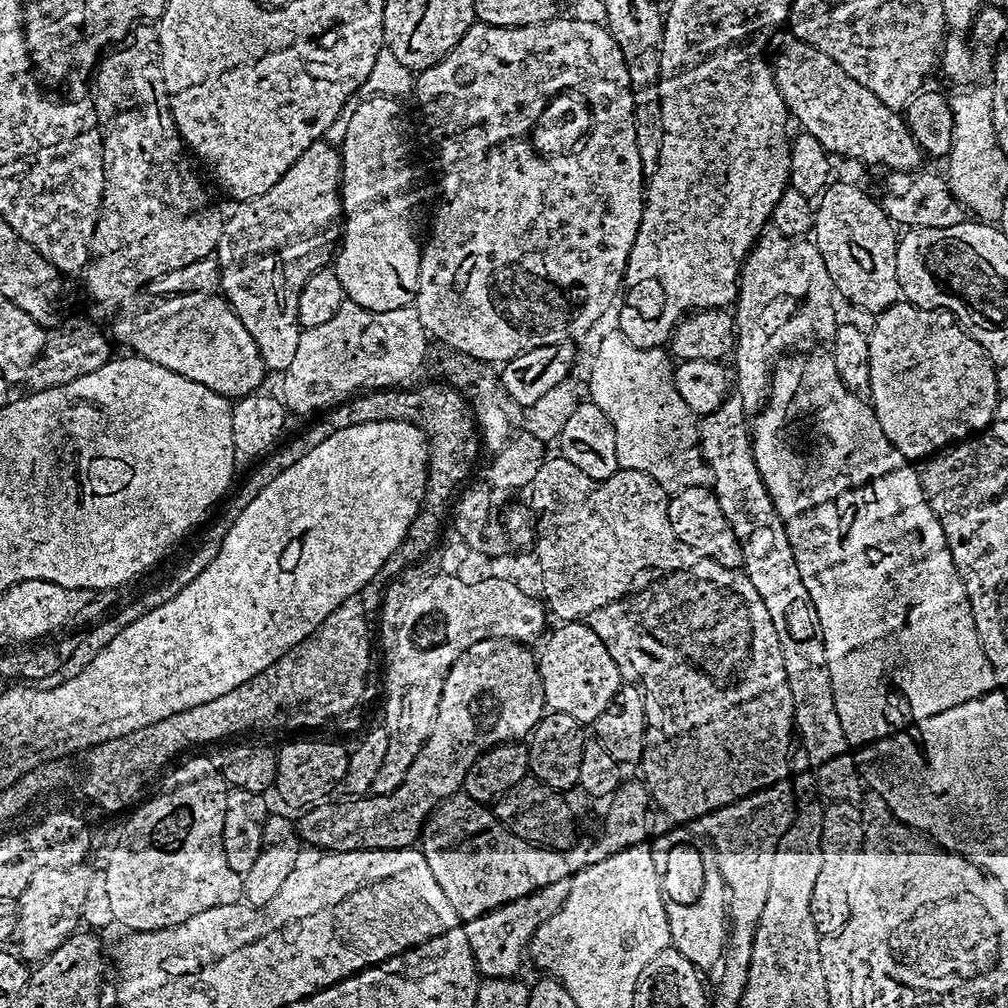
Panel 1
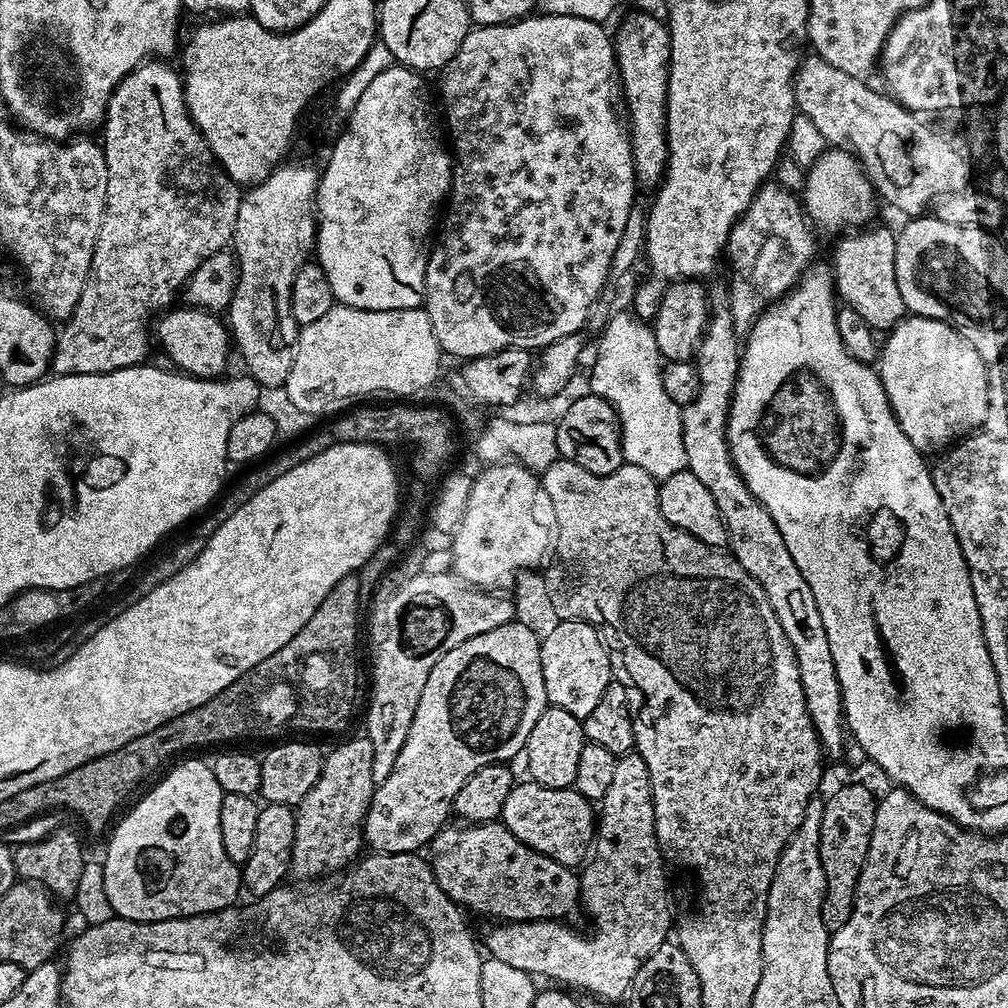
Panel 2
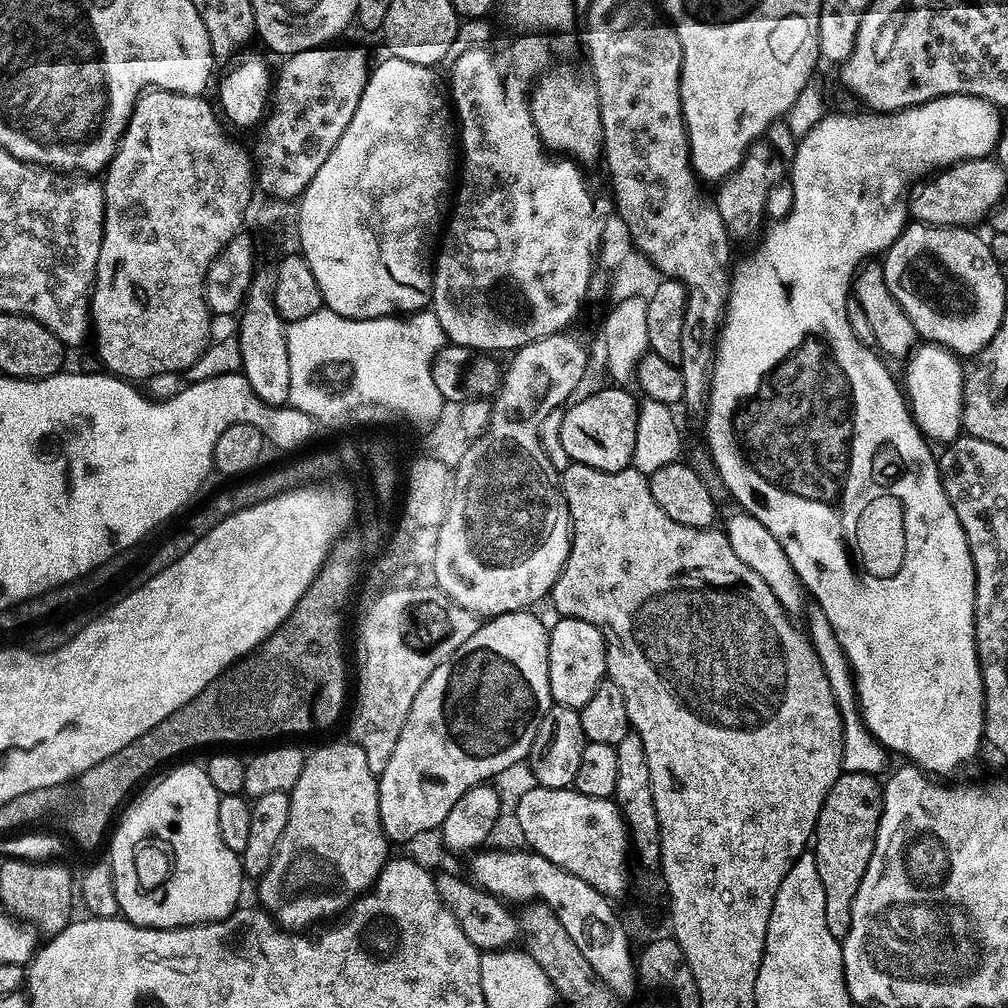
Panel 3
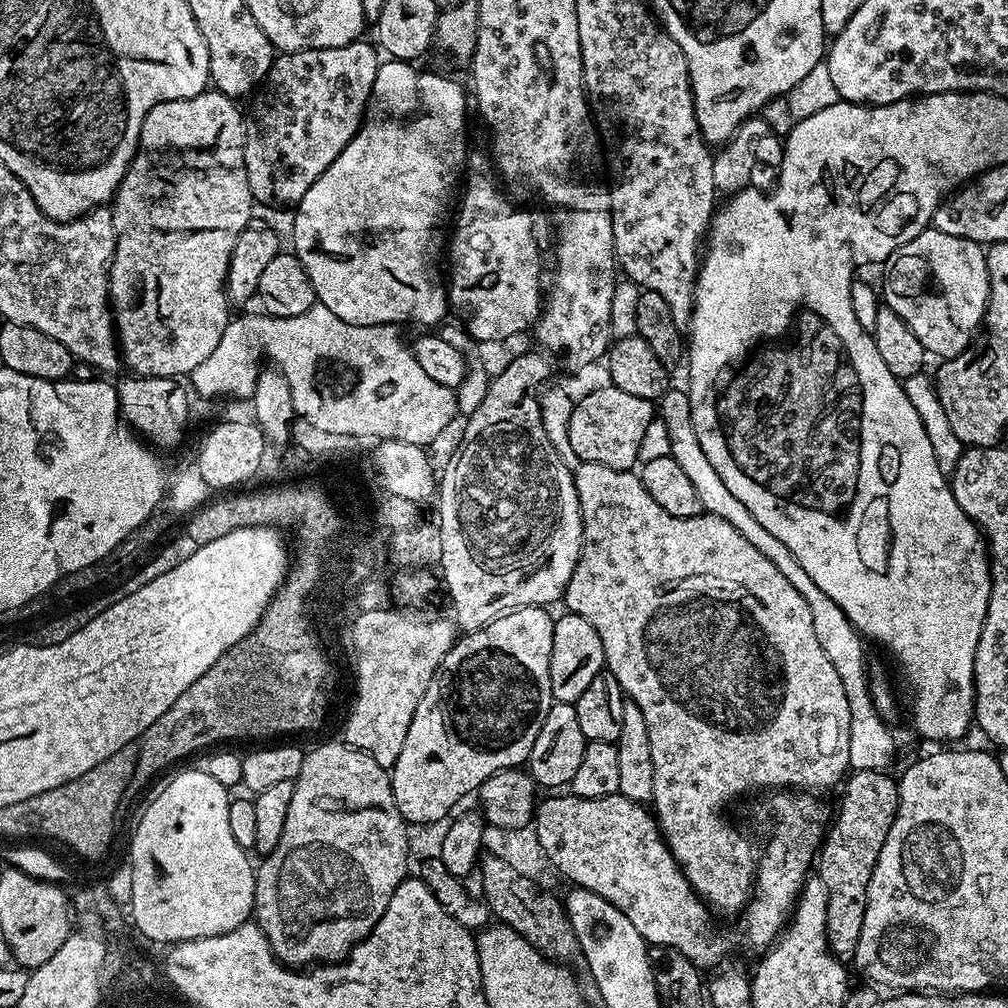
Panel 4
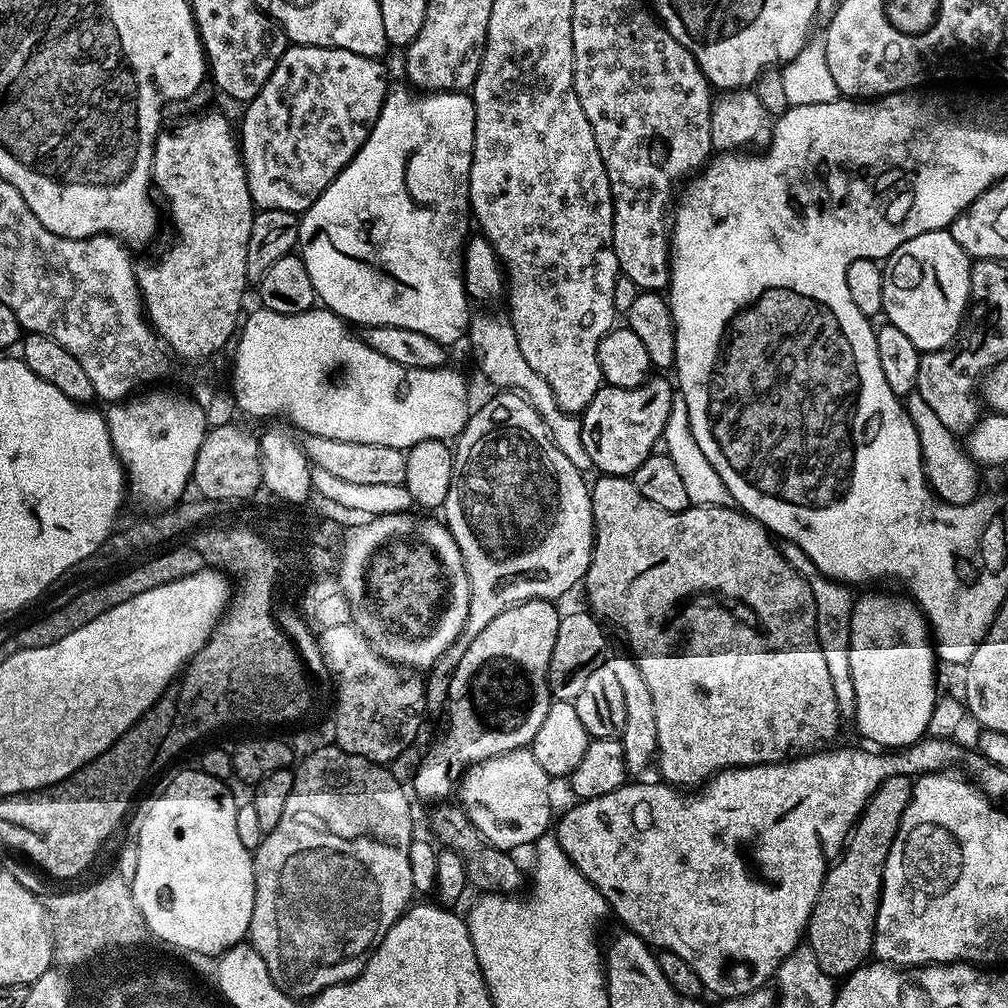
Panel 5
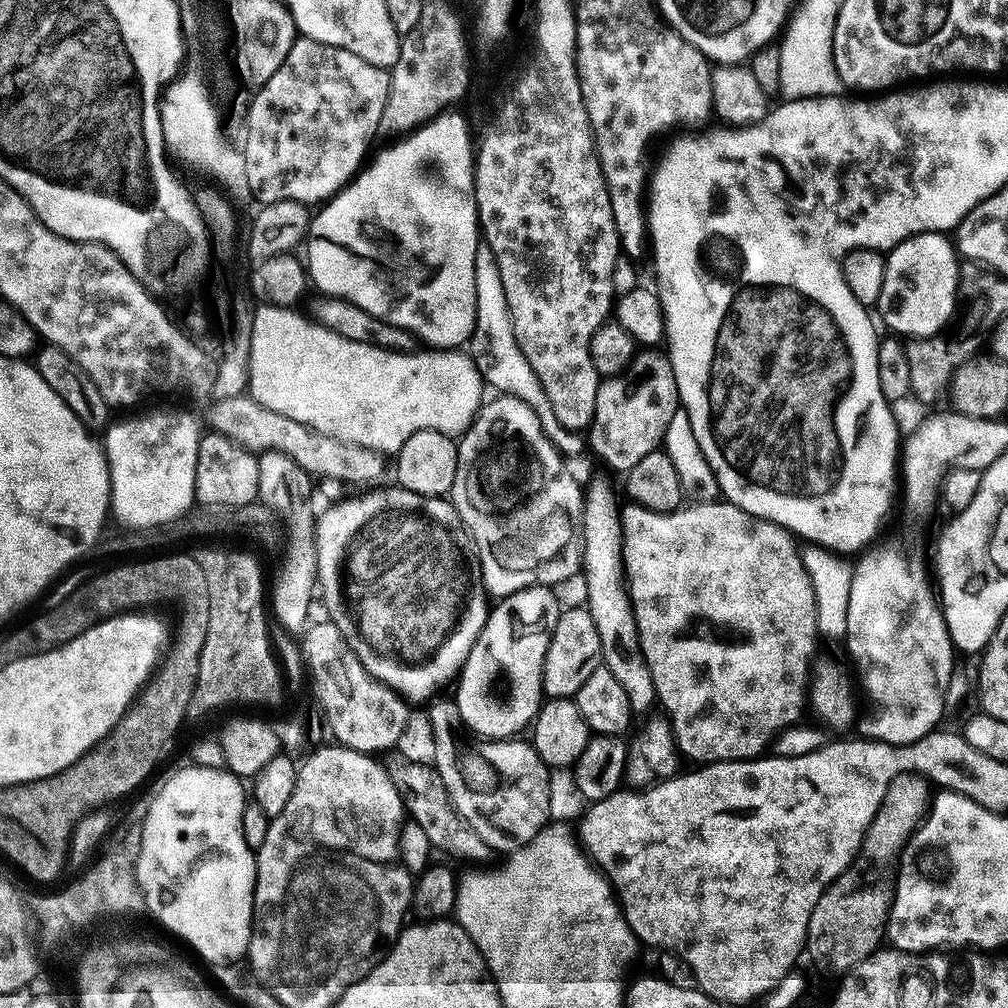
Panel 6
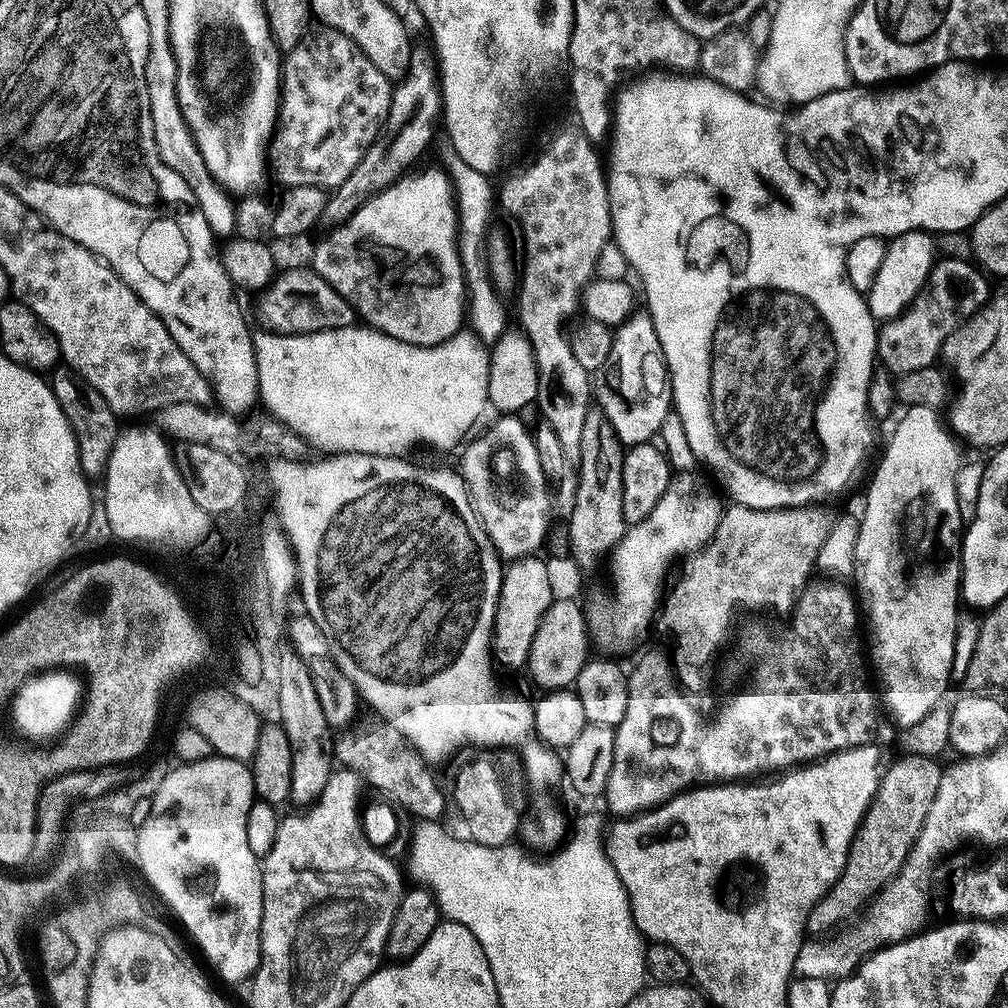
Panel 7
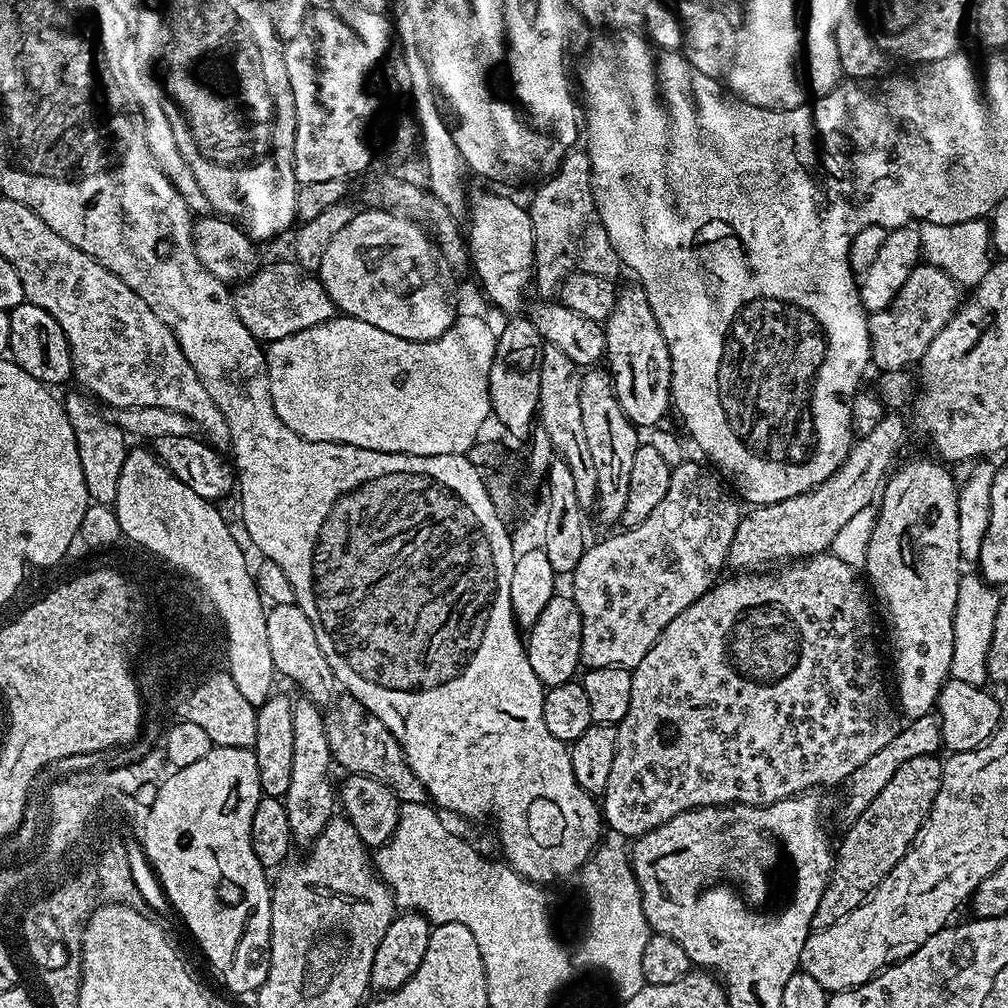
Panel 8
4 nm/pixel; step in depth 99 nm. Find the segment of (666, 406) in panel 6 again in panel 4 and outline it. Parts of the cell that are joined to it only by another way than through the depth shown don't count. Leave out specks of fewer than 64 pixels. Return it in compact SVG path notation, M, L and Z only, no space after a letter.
M611 386L573 403L569 420L570 447L585 464L631 469L640 455L646 426L654 419L653 401L643 400Z

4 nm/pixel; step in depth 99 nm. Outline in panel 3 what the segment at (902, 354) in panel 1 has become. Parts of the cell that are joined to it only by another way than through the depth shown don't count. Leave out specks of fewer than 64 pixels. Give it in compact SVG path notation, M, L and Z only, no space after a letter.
M924 342L907 357L904 366L902 391L908 401L908 407L912 410L912 420L920 427L921 434L933 445L951 444L962 432L965 365L961 357L941 344Z

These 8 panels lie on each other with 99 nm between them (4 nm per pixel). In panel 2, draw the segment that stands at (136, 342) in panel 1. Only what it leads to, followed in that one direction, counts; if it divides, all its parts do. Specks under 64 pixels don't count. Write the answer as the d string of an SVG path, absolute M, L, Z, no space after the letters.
M176 306L165 311L155 321L155 343L156 340L160 343L161 350L176 363L173 365L179 371L189 376L201 378L219 377L223 373L220 371L228 364L228 348L230 352L230 332L225 321L217 313L205 312L203 308L195 306L180 307Z

